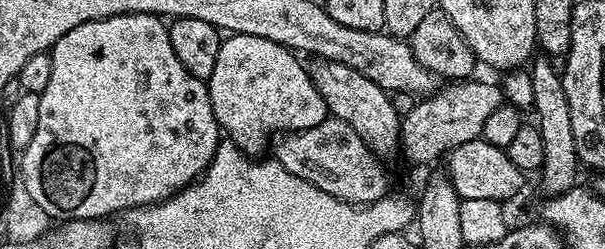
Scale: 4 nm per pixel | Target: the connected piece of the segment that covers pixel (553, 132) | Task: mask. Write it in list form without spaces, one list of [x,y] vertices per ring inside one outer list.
[[[539,55],[530,62],[529,74],[533,85],[533,121],[541,135],[541,143],[545,143],[545,159],[541,176],[543,176],[544,194],[563,193],[576,184],[575,168],[581,162],[577,155],[577,147],[573,143],[573,123],[569,119],[569,98],[565,95],[565,87],[560,70],[554,60]]]

